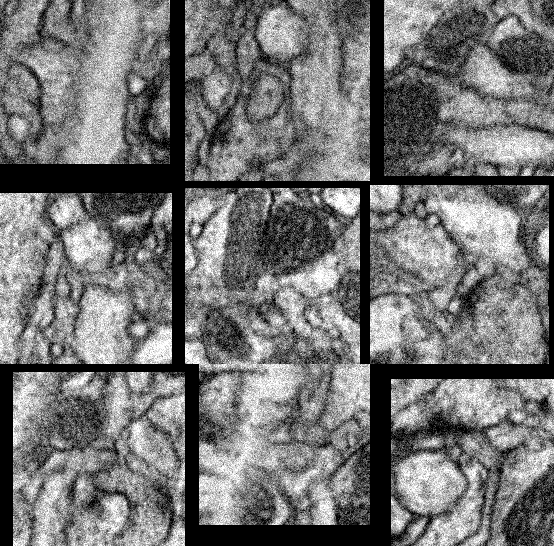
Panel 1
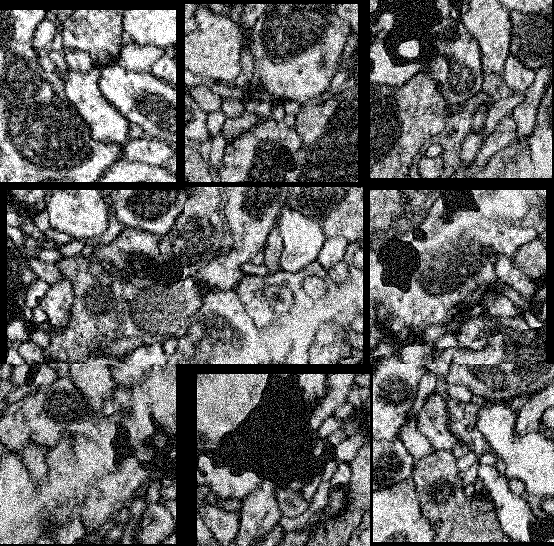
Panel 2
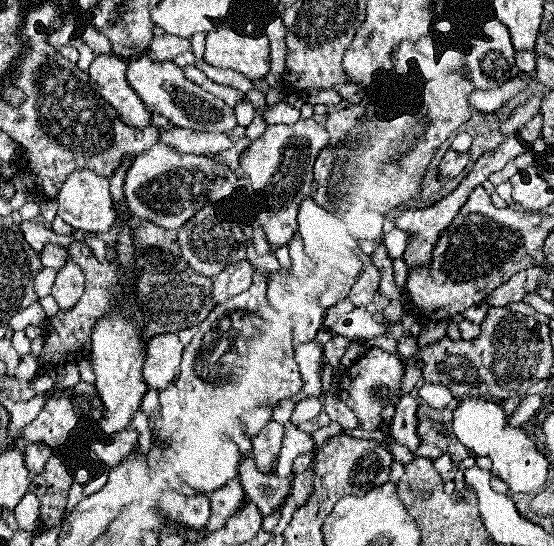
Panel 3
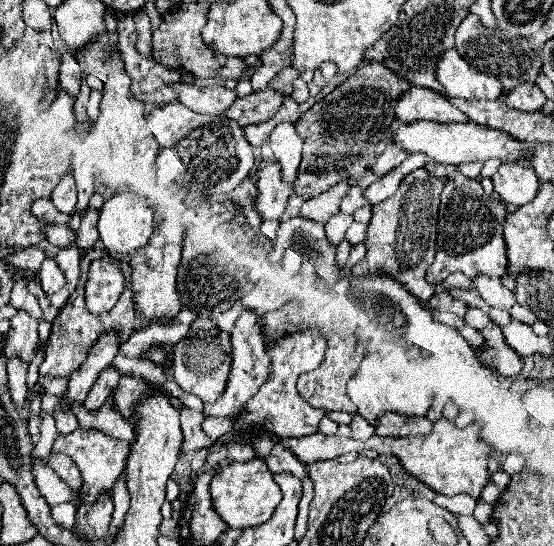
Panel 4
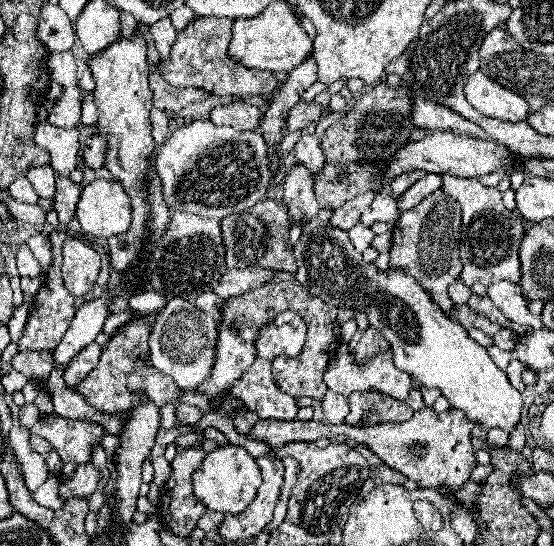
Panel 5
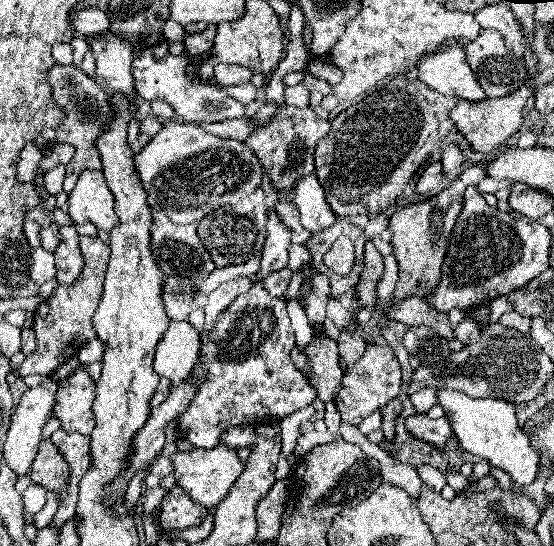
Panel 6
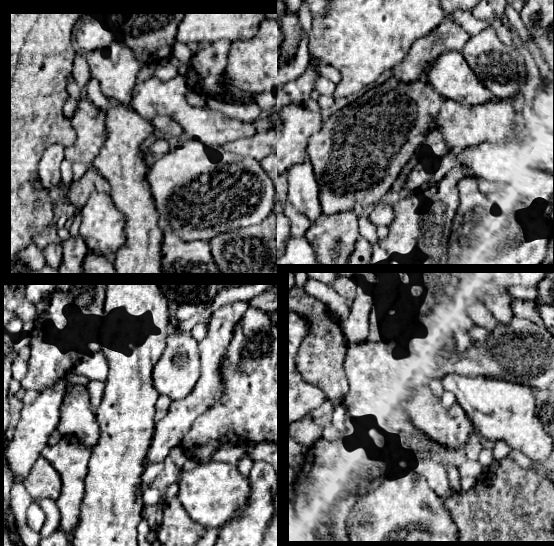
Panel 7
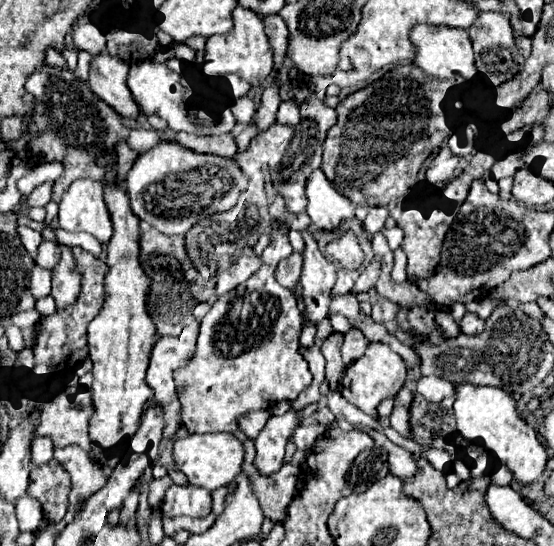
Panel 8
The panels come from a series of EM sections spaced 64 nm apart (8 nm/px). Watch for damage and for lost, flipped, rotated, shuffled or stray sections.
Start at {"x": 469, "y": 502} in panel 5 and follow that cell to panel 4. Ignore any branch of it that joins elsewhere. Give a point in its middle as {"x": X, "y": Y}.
{"x": 485, "y": 510}

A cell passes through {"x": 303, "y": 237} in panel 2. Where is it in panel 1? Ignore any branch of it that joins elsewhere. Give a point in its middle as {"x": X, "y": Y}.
{"x": 325, "y": 505}

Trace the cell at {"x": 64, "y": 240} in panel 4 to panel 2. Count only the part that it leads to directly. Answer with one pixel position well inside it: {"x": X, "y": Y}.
{"x": 47, "y": 272}

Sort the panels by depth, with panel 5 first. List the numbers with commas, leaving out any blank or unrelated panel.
5, 4, 1, 7, 6, 8, 3, 2

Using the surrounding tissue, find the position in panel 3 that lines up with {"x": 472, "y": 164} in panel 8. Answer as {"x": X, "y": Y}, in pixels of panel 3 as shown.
{"x": 471, "y": 168}

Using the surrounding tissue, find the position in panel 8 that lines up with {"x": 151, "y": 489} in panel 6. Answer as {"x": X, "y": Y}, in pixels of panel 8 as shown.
{"x": 157, "y": 477}

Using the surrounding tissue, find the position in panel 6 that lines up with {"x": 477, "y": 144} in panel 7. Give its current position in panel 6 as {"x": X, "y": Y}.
{"x": 482, "y": 147}

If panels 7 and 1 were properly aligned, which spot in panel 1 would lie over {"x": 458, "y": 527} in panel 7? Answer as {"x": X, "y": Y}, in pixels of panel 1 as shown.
{"x": 440, "y": 349}

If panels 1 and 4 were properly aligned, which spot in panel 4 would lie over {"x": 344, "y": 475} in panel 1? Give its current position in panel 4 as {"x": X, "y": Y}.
{"x": 305, "y": 125}

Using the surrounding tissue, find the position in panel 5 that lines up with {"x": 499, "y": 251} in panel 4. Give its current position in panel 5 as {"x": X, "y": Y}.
{"x": 521, "y": 267}

